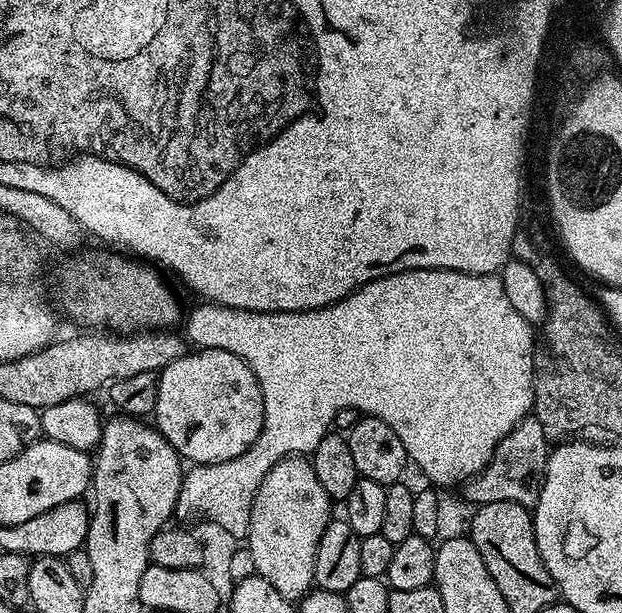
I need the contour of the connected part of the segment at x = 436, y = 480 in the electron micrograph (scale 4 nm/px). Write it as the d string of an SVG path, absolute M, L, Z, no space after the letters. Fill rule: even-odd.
M412 269L402 273L392 273L386 277L375 279L371 283L361 285L353 293L347 294L343 299L331 303L322 309L308 309L307 311L279 311L278 313L252 313L226 305L214 305L212 303L197 303L193 310L186 312L183 317L185 330L183 336L190 346L197 349L222 349L231 351L231 355L239 355L251 367L259 387L263 391L263 431L259 431L259 439L243 455L235 459L227 459L223 463L211 463L210 465L190 464L184 470L181 479L181 490L175 510L176 520L181 523L193 523L200 517L210 517L218 521L225 529L234 529L235 532L244 534L249 527L253 500L263 483L267 479L267 471L275 467L285 457L298 455L311 455L315 447L319 447L319 439L323 439L330 432L333 420L344 409L354 409L354 414L383 419L407 451L409 461L421 468L421 473L426 477L426 482L434 486L457 485L477 476L487 467L495 447L523 418L530 416L533 407L533 346L535 344L535 329L507 299L503 291L503 283L500 276L491 273L460 273L454 269Z

